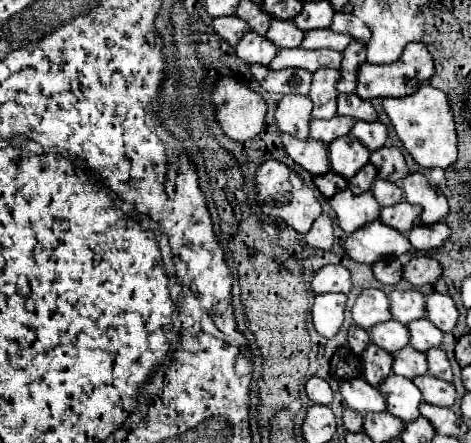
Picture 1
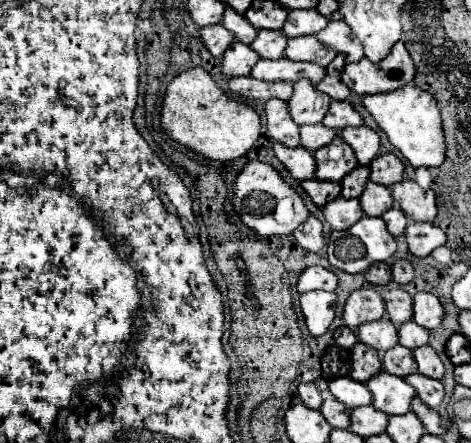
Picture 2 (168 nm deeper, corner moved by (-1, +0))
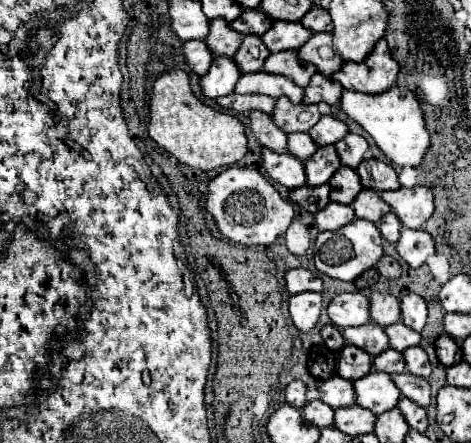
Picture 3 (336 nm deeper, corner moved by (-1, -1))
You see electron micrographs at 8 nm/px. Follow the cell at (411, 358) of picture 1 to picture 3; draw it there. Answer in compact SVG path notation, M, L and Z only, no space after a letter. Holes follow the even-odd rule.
M386 349L380 355L374 357L374 369L376 371L384 371L388 375L392 373L402 373L404 371L404 361L402 361L402 353L394 351L394 349Z

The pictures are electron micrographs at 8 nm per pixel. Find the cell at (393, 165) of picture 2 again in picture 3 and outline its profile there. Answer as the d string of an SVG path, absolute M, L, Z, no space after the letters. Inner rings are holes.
M366 159L356 169L362 187L374 189L374 191L394 191L400 187L398 175L392 169L392 165L378 161L378 159Z

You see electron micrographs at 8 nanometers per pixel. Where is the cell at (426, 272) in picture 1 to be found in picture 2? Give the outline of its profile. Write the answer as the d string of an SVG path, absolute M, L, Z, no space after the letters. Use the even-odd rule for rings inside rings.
M408 260L392 262L392 280L398 284L408 284L414 280L414 266Z

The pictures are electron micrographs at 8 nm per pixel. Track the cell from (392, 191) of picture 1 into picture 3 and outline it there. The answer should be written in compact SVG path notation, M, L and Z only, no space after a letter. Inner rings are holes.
M362 189L358 197L352 201L352 209L358 219L368 219L372 223L378 223L382 215L390 211L390 207L380 199L380 193L372 189Z

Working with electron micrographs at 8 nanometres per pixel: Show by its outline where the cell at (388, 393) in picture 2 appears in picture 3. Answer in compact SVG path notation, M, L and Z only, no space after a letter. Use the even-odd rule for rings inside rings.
M370 371L352 385L356 391L356 403L364 409L370 409L374 415L394 409L400 397L398 387L390 381L388 373Z

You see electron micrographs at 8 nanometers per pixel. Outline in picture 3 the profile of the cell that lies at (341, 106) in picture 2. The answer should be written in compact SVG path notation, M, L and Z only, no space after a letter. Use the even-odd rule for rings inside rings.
M332 115L320 117L320 121L308 131L308 135L312 137L312 141L314 141L318 147L334 145L334 143L340 141L346 133L348 133L348 127L346 127L342 121L334 119Z

